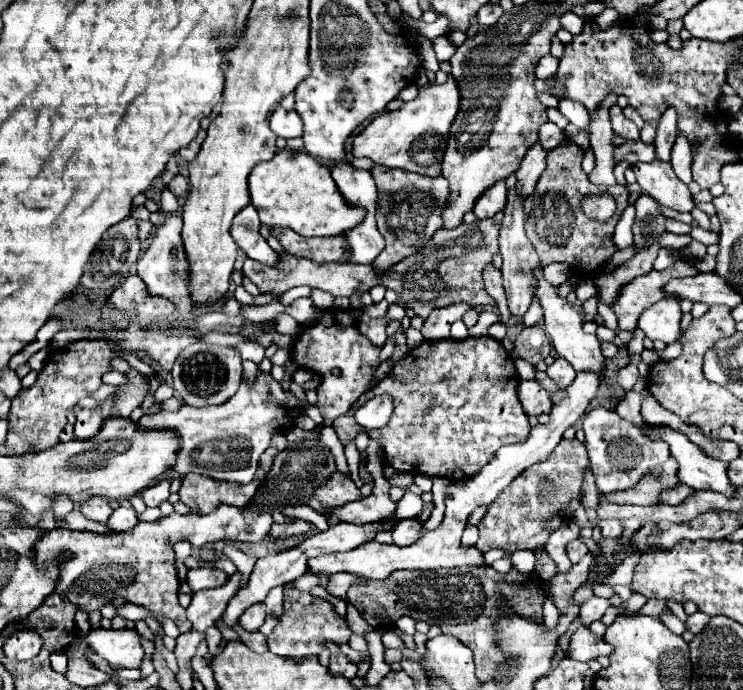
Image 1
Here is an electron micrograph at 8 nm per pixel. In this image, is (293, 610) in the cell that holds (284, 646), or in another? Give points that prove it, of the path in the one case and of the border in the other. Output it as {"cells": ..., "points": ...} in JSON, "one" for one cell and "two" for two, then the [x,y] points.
{"cells":"one","points":[[286,628]]}

